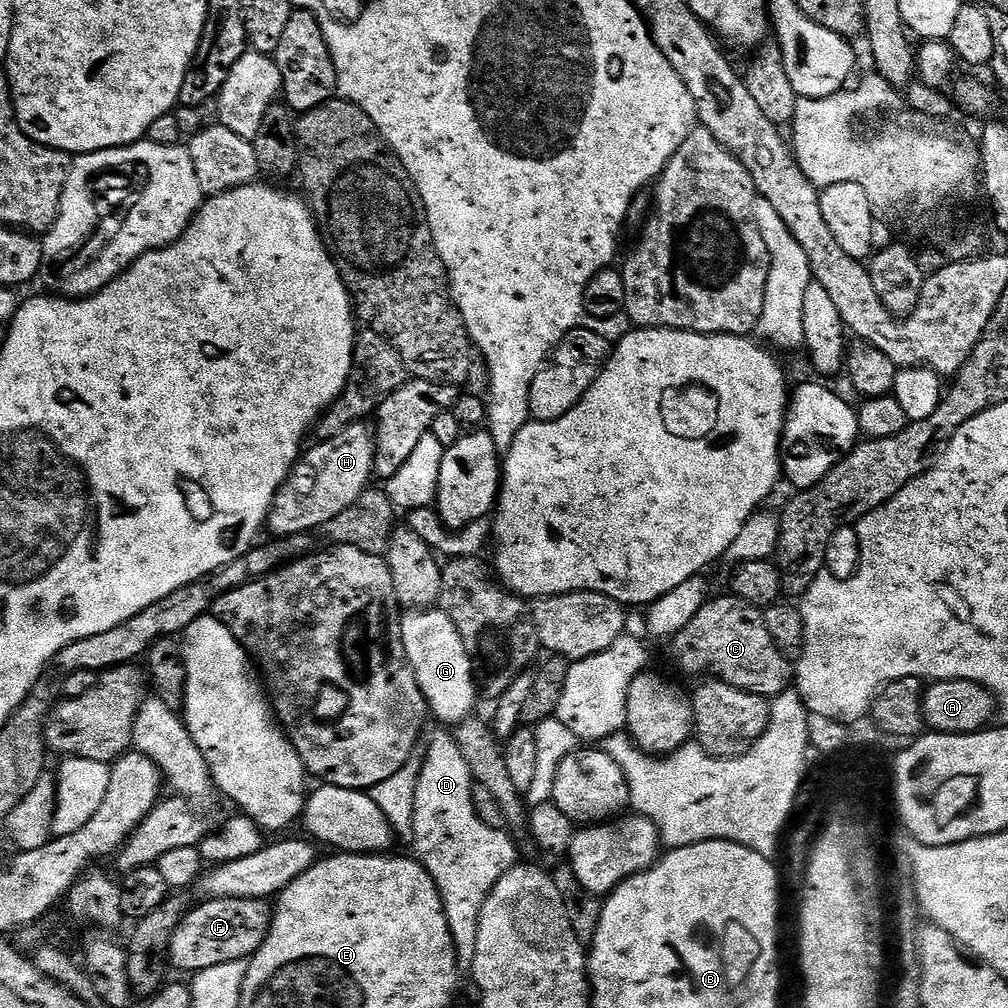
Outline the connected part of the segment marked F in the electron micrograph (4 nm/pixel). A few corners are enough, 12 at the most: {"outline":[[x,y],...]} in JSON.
{"outline":[[205,899],[168,947],[195,974],[247,961],[272,925],[268,900]]}

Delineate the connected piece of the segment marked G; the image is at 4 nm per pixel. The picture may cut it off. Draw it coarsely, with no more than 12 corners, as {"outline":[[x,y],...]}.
{"outline":[[442,610],[401,619],[402,646],[444,726],[478,697],[462,634]]}

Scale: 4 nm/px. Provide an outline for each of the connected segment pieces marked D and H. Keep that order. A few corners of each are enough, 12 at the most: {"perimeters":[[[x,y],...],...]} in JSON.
{"perimeters":[[[446,728],[429,735],[415,857],[438,886],[461,971],[514,839],[474,810]],[[348,425],[307,449],[313,484],[269,512],[273,537],[312,534],[373,483],[376,434]]]}

